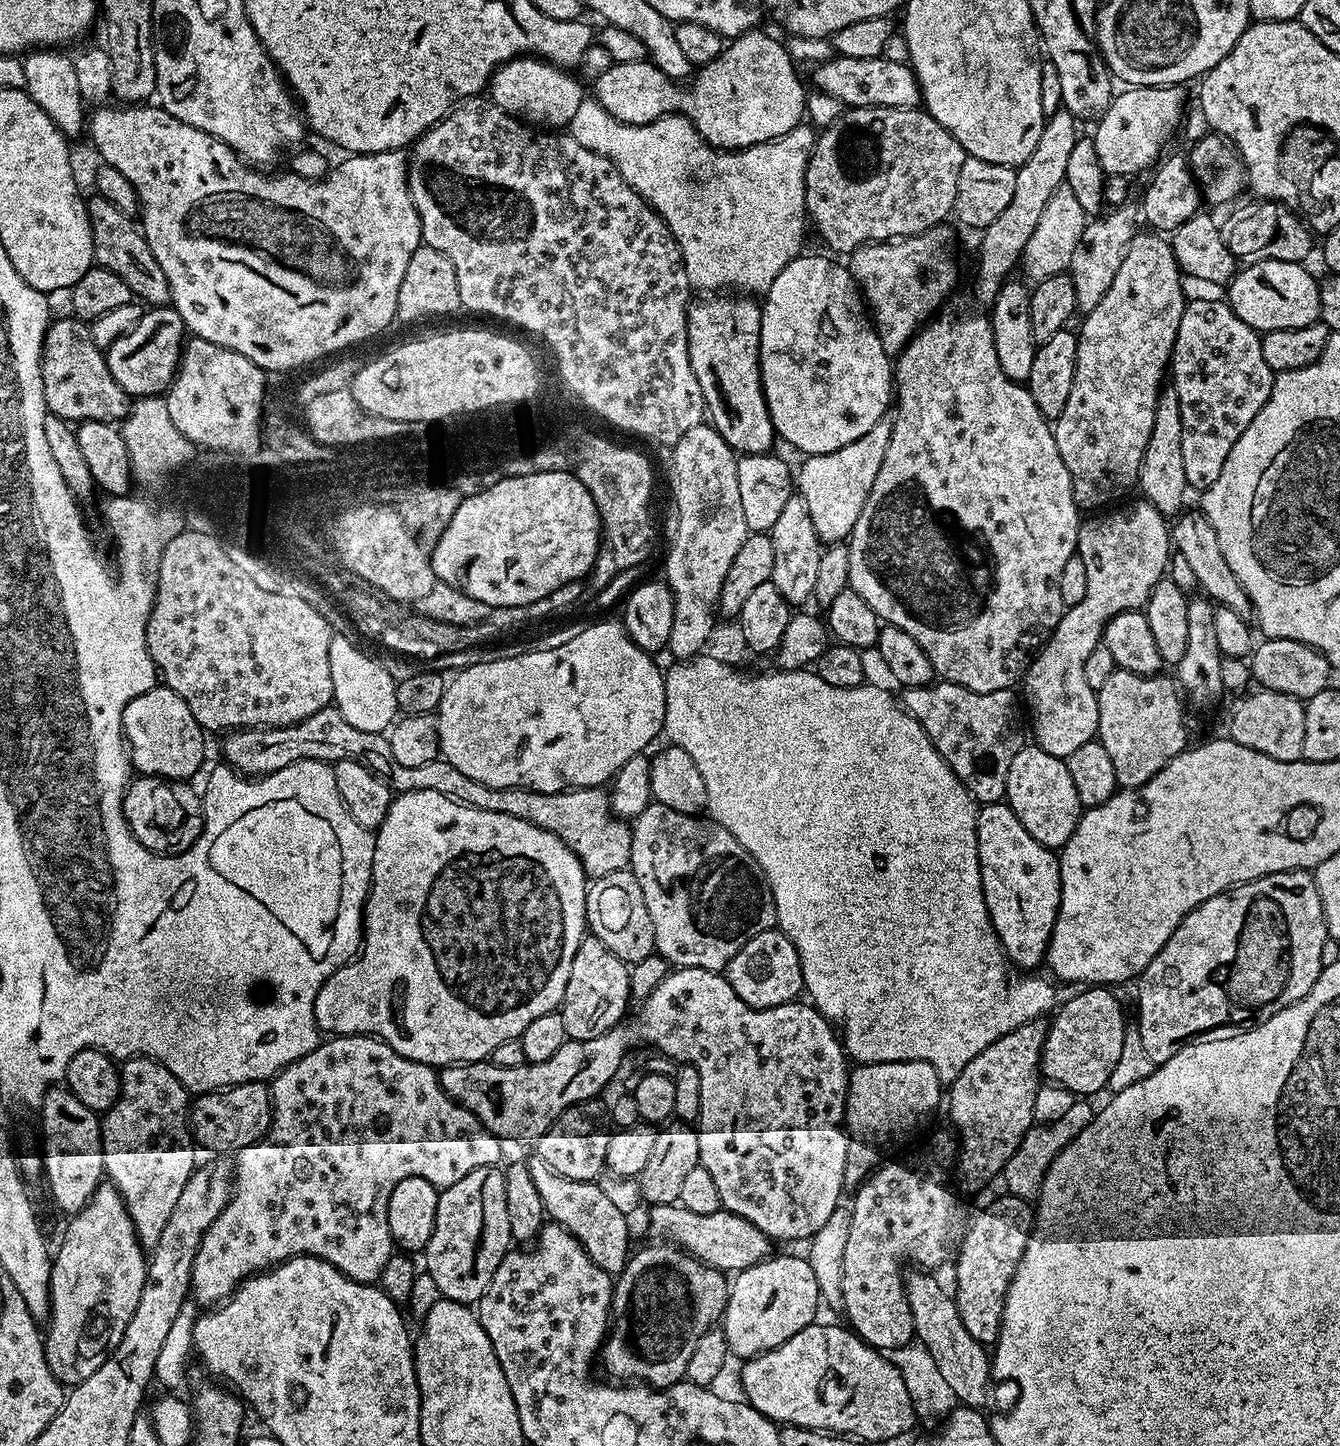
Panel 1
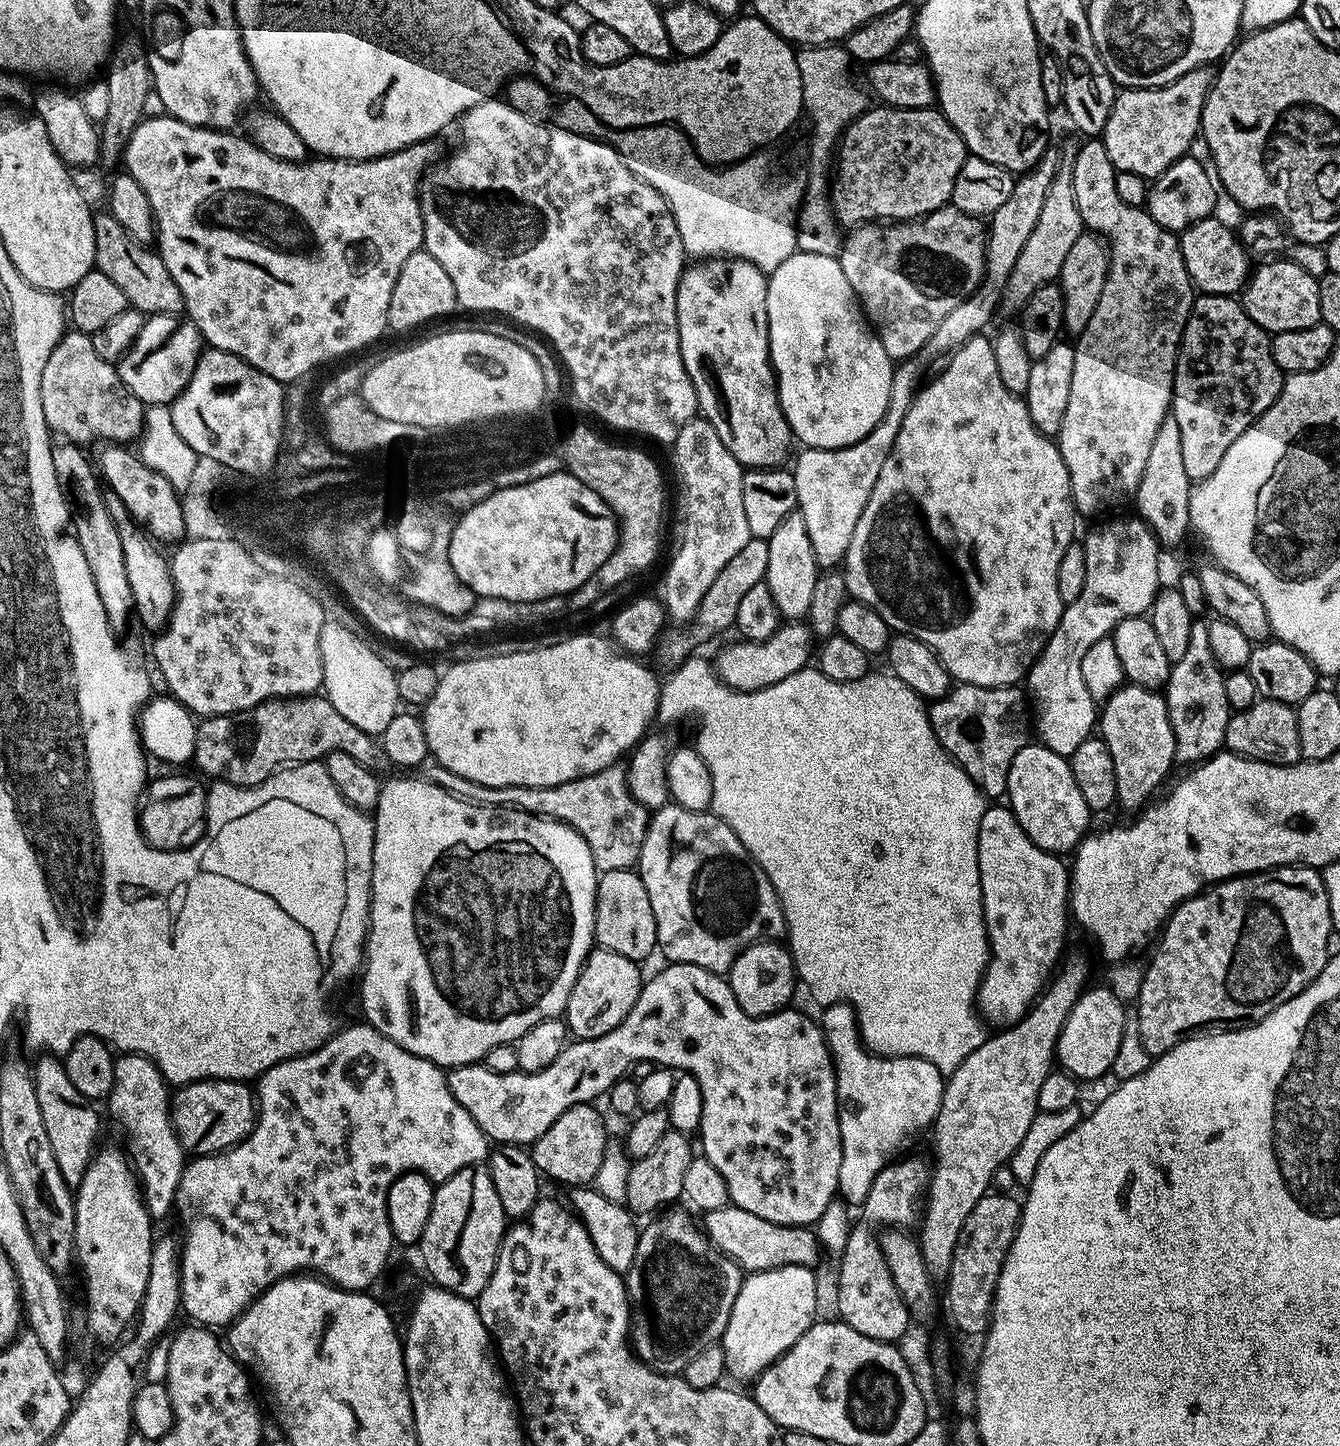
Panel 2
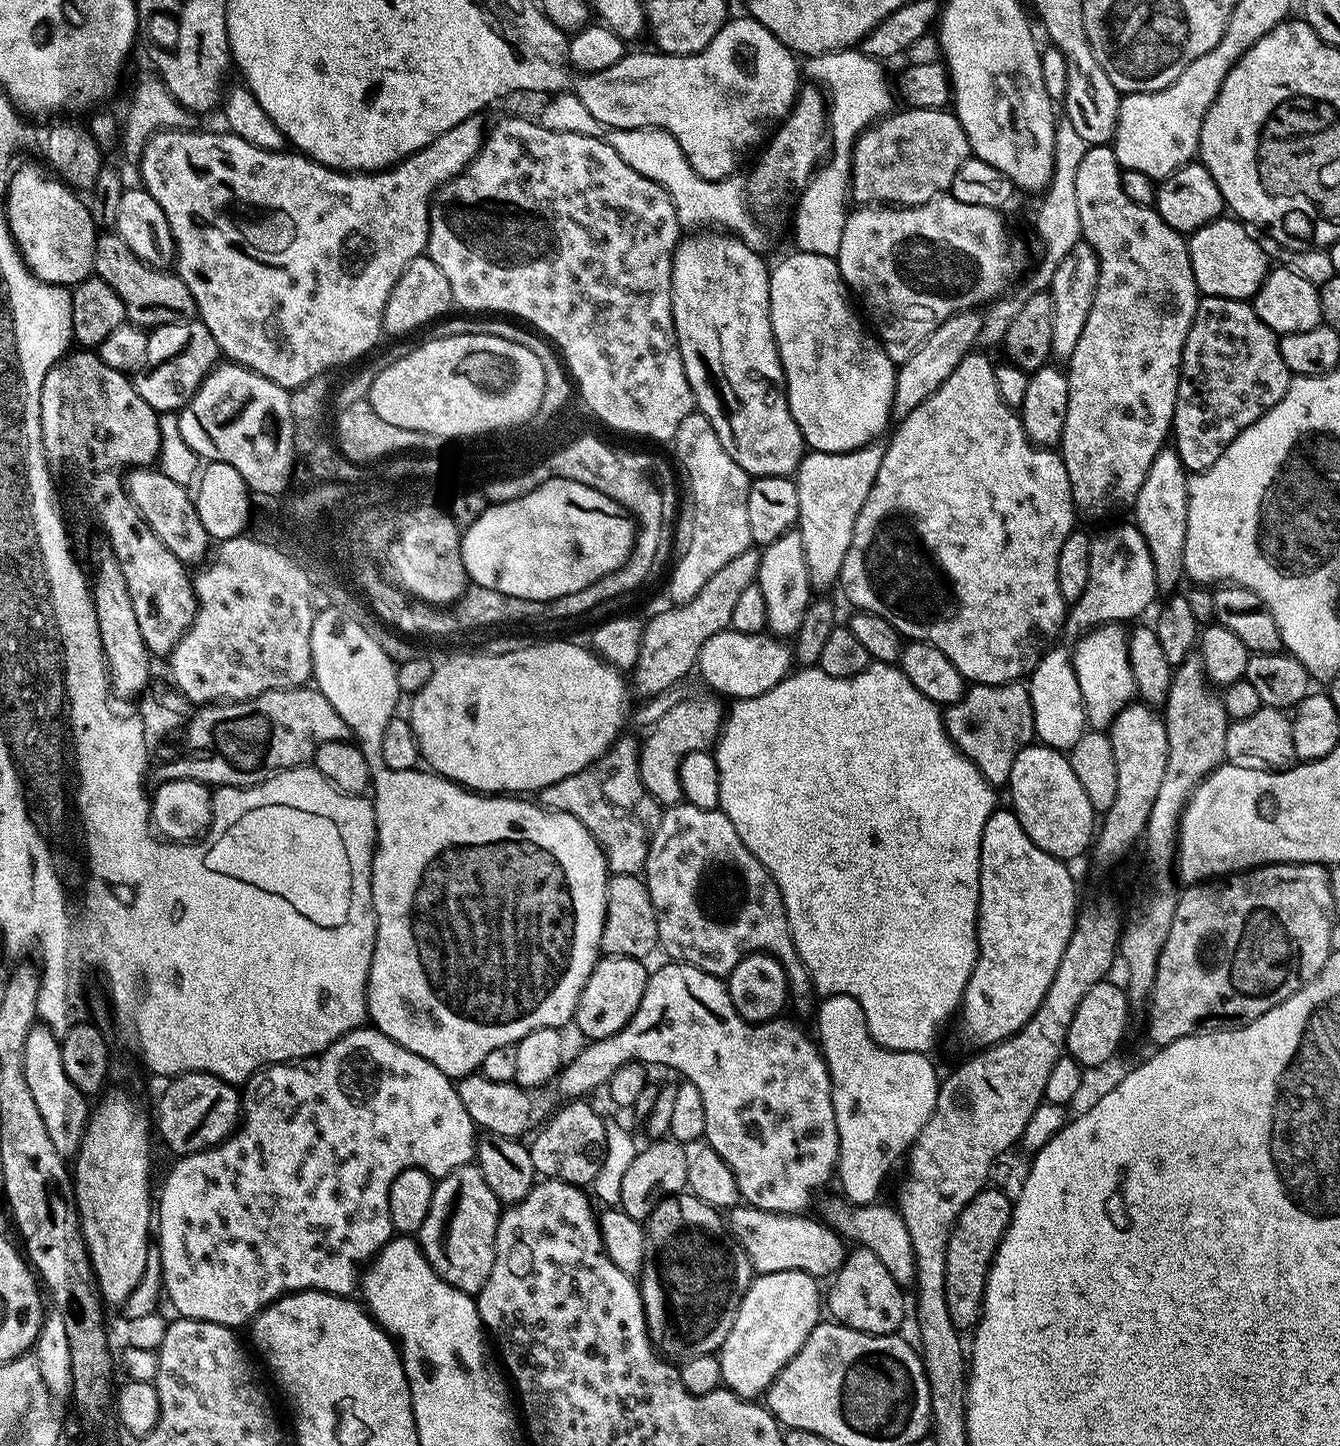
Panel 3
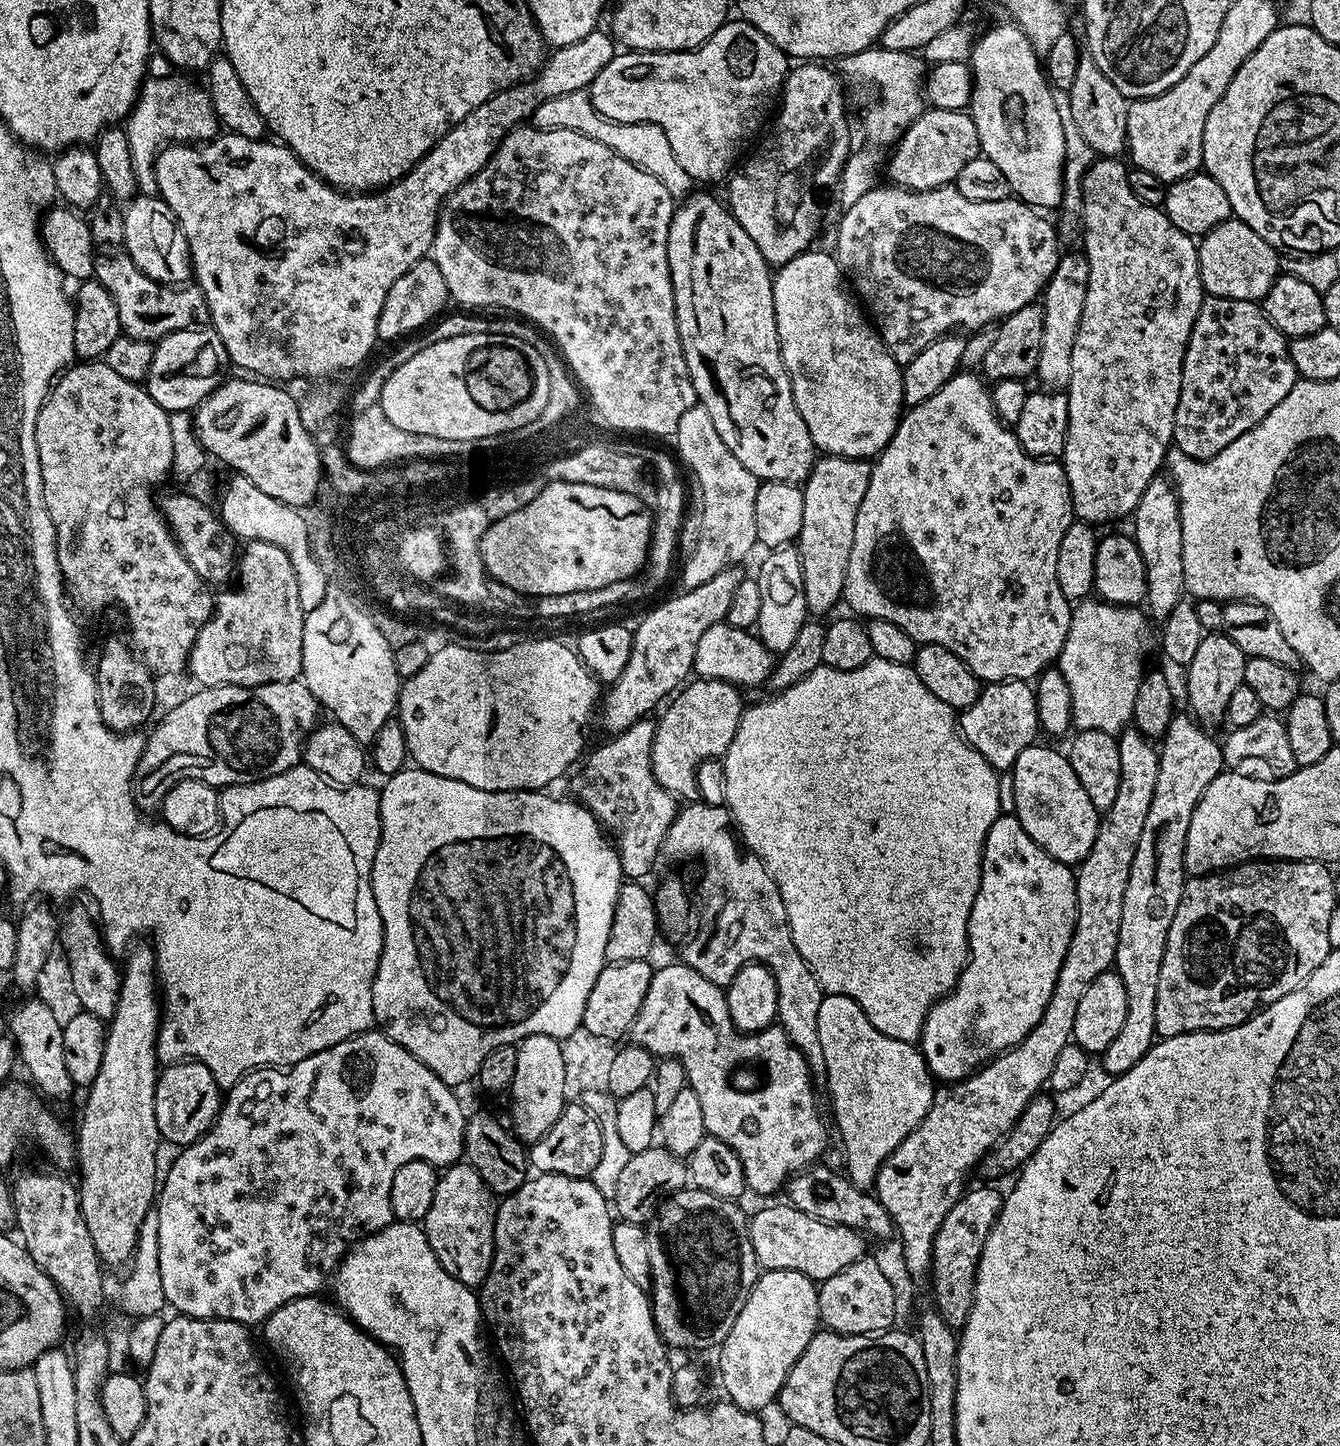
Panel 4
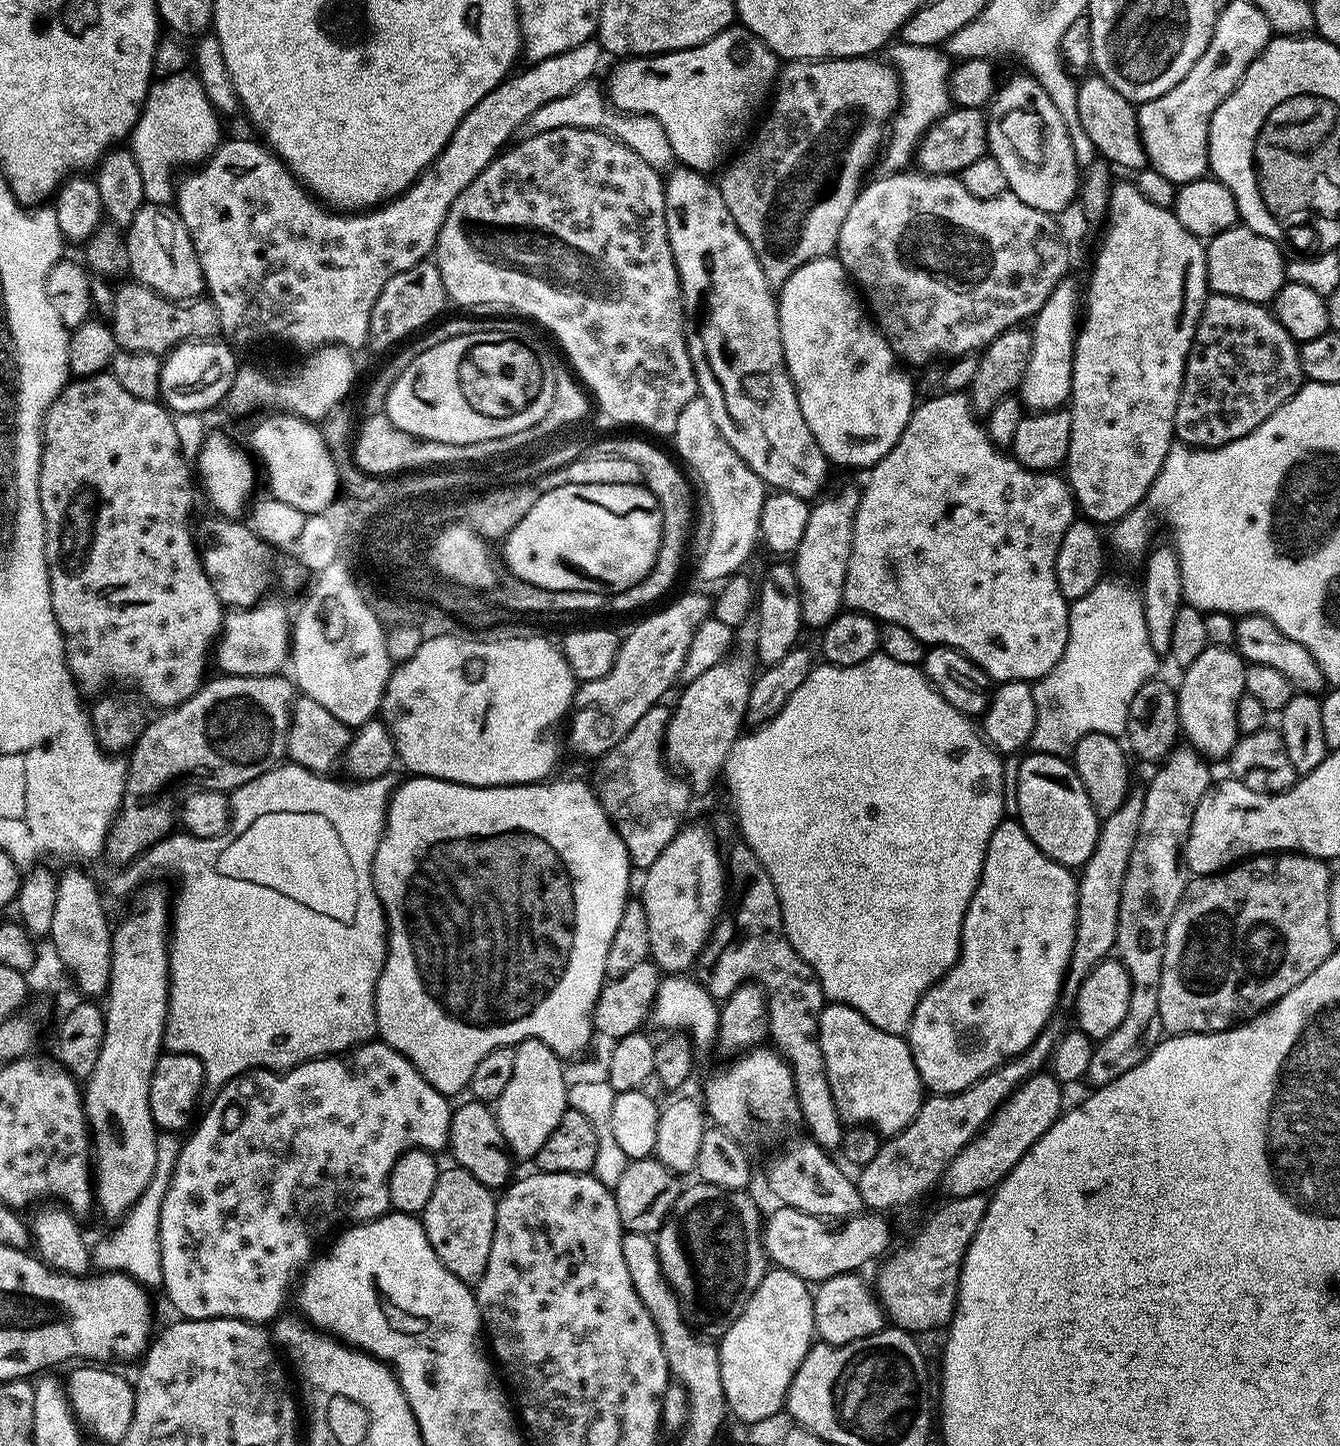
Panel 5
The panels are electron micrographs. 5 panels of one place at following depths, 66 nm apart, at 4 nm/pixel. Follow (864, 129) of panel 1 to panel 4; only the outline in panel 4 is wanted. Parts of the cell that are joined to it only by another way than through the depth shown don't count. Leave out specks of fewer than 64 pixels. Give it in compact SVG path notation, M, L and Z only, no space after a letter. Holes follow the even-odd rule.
M929 107L904 133L886 161L886 176L897 188L925 192L951 185L962 166L981 155L978 130L967 111Z

